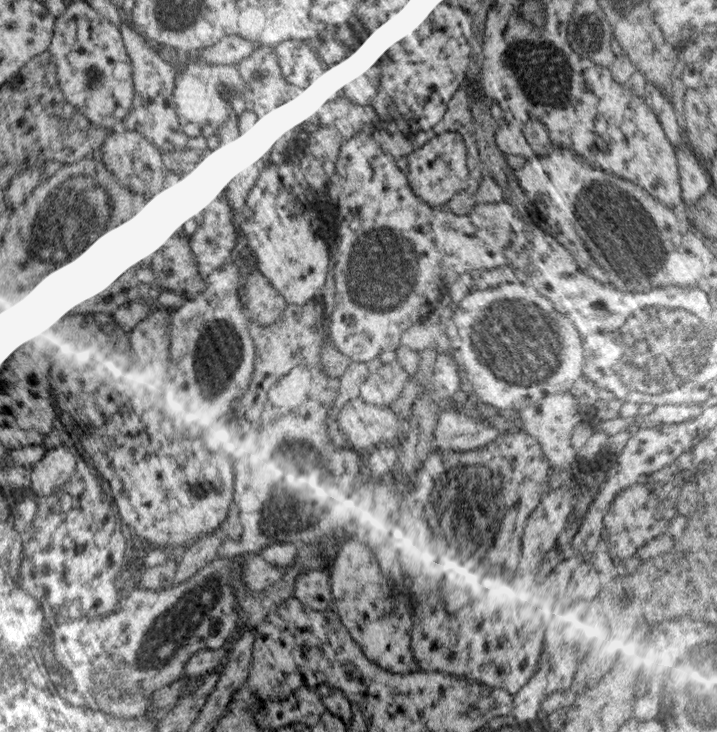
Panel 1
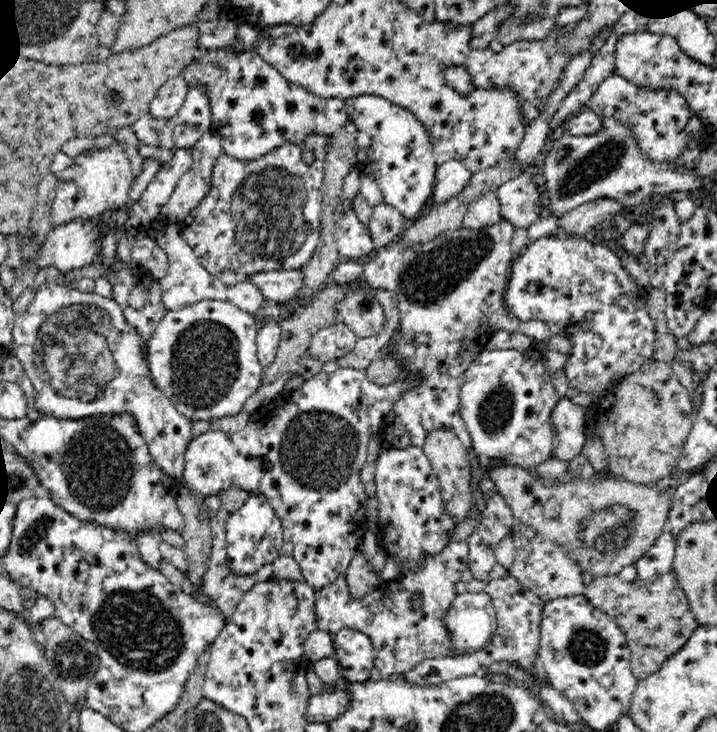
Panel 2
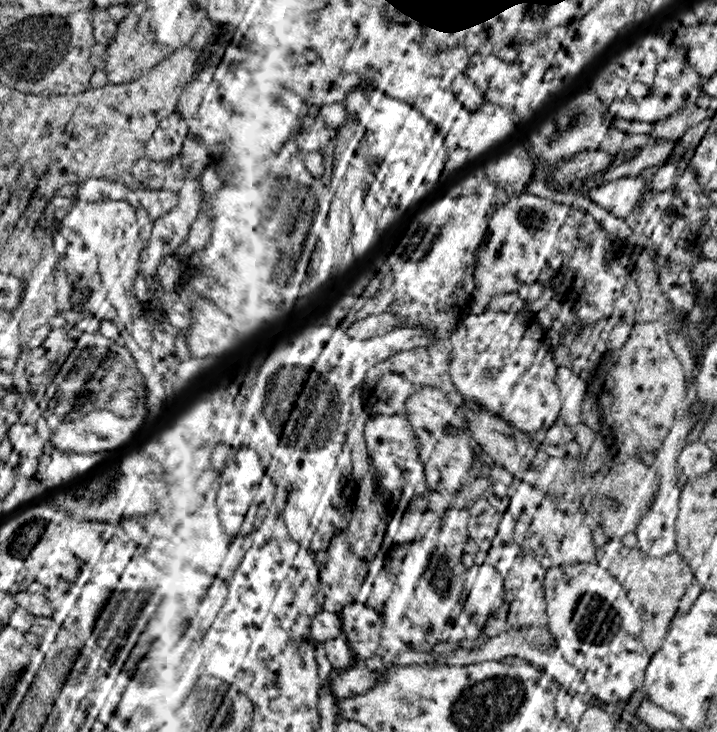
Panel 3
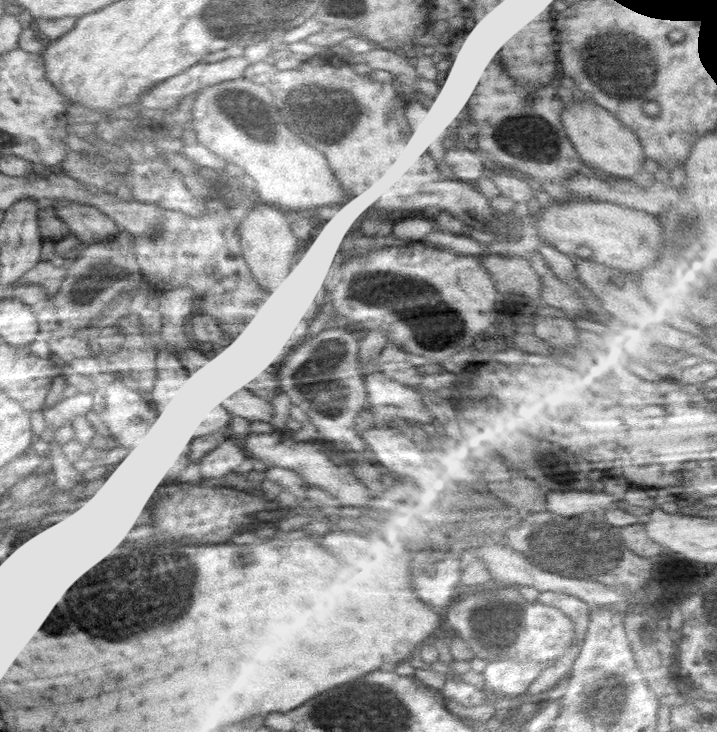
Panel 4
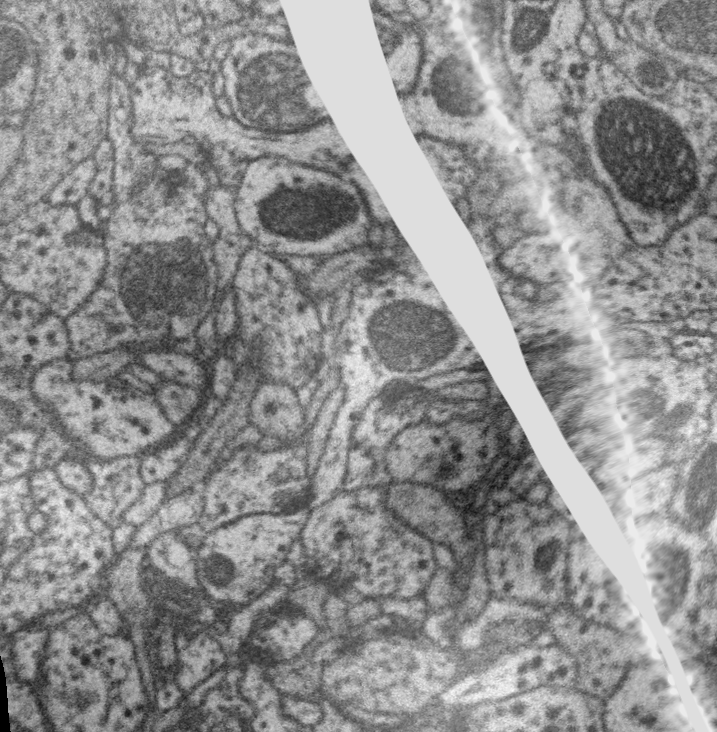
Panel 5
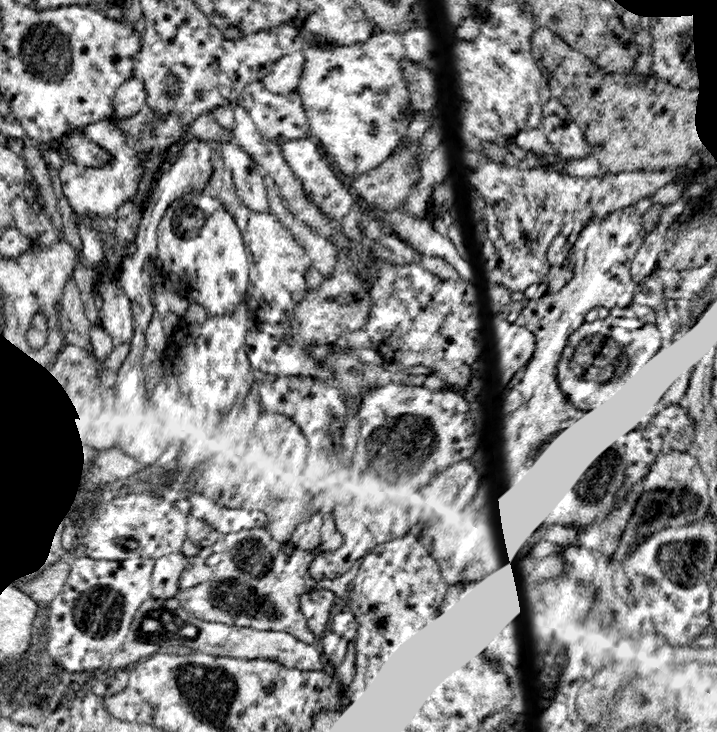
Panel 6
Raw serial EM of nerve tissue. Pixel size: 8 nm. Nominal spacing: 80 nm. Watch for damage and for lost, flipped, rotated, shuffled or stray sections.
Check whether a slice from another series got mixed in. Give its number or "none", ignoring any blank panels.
4

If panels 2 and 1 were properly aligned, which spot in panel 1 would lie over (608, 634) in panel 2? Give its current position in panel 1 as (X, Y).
(74, 97)

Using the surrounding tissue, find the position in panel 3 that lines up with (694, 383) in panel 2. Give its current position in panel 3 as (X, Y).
(687, 346)

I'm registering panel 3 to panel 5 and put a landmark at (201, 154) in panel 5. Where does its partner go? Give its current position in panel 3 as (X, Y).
(158, 305)

